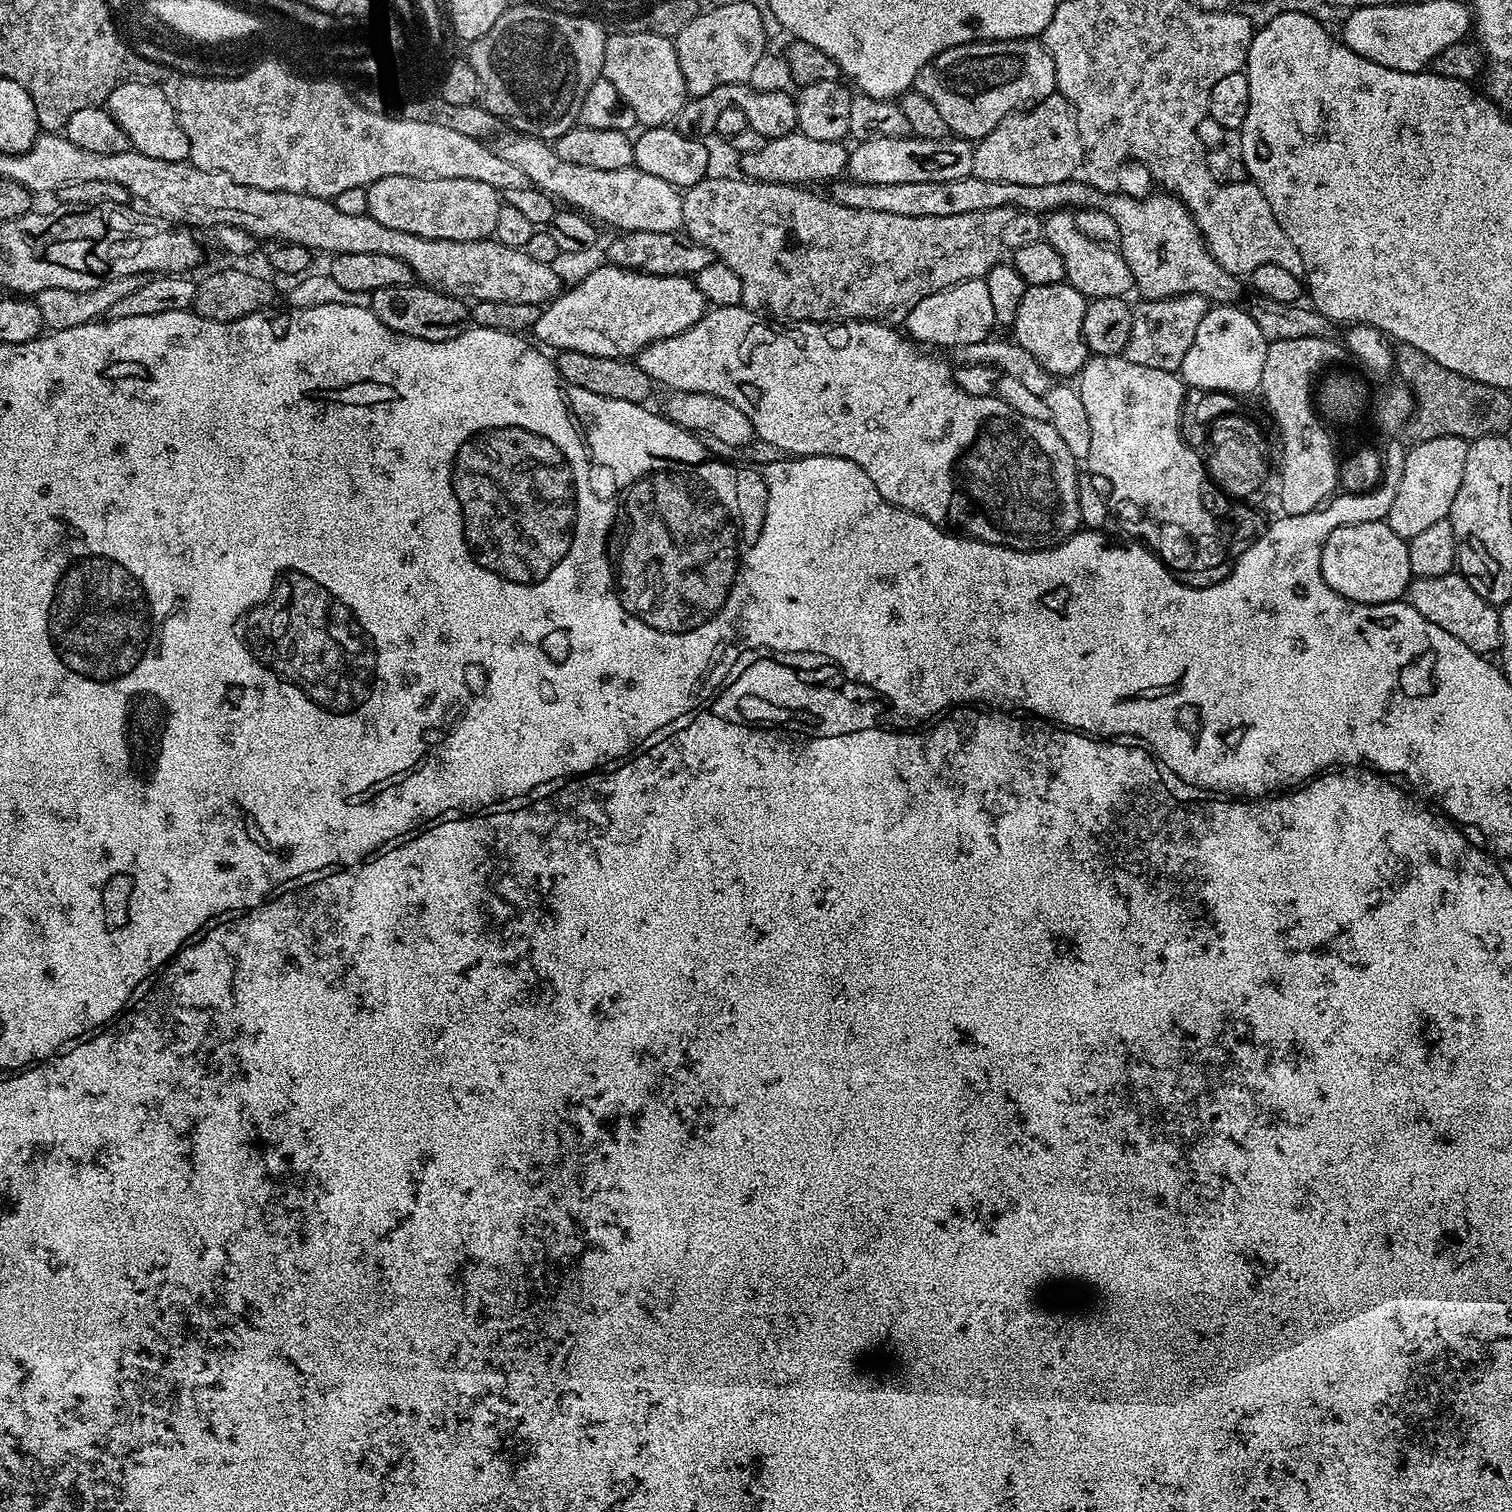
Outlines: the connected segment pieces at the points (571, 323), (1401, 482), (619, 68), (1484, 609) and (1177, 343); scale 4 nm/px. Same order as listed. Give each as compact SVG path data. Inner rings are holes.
M609 263L603 267L586 273L580 284L574 285L569 292L568 289L561 291L539 313L540 336L552 350L594 354L611 360L632 358L650 342L670 338L694 326L694 322L704 317L706 301L692 276L655 276L645 272L631 272L629 268L617 268L615 264Z
M1439 436L1430 438L1428 442L1418 442L1411 445L1404 453L1402 478L1398 478L1398 490L1394 494L1394 502L1390 502L1386 522L1394 534L1403 540L1410 541L1414 534L1425 531L1434 522L1448 519L1450 510L1454 506L1454 497L1458 495L1458 486L1462 486L1462 470L1466 470L1466 450L1469 441L1457 436Z
M617 31L605 44L603 79L612 85L617 97L636 115L644 128L659 128L675 121L686 99L684 79L676 58L676 47L666 36Z
M1455 571L1438 578L1413 579L1408 585L1406 602L1414 606L1422 618L1434 622L1434 626L1442 626L1446 634L1458 638L1458 642L1466 642L1470 650L1492 654L1500 647L1500 613L1497 605L1481 598L1474 586L1470 586L1470 582L1466 582L1466 578Z
M1186 292L1183 296L1167 296L1165 300L1141 299L1141 304L1133 307L1133 325L1130 338L1126 342L1123 356L1138 366L1150 366L1154 370L1179 373L1183 359L1194 342L1194 333L1210 307L1207 296Z

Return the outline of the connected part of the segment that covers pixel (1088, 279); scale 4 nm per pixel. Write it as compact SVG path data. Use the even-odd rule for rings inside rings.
M1061 210L1049 212L1043 217L1043 239L1048 241L1062 257L1064 275L1067 283L1072 285L1089 301L1100 298L1127 297L1134 285L1130 266L1126 266L1126 258L1115 247L1094 242L1078 230L1078 222L1071 211Z

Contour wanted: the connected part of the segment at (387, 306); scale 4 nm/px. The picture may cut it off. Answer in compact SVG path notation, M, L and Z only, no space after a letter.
M419 282L374 290L370 307L378 319L390 326L390 330L401 332L403 336L422 338L426 342L446 342L463 332L470 320L469 305L461 297L450 296Z

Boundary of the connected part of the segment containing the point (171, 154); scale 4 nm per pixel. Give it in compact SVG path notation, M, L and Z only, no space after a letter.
M126 82L109 94L106 107L114 122L126 130L126 138L135 151L146 154L146 158L162 158L162 162L188 160L190 142L176 117L173 97L164 90L159 84Z

